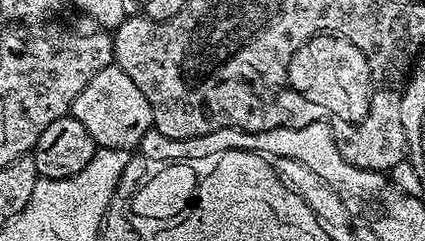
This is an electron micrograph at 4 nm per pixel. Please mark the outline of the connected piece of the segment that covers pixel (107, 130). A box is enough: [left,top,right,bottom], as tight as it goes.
[70,64,152,151]

